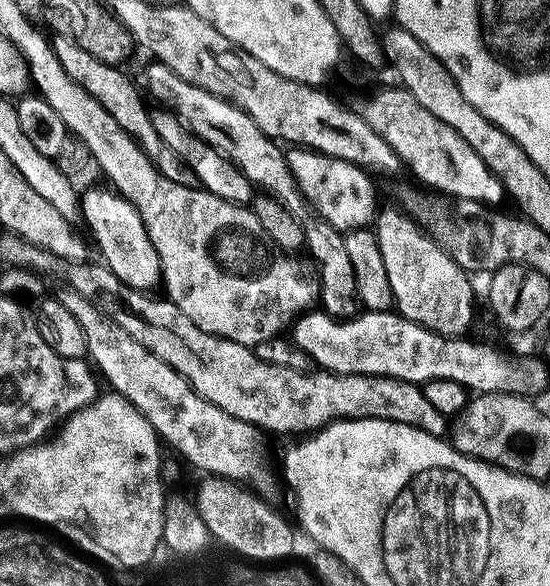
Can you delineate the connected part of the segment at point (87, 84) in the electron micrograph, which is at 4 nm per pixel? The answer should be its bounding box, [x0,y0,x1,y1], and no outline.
[53,35,192,187]

